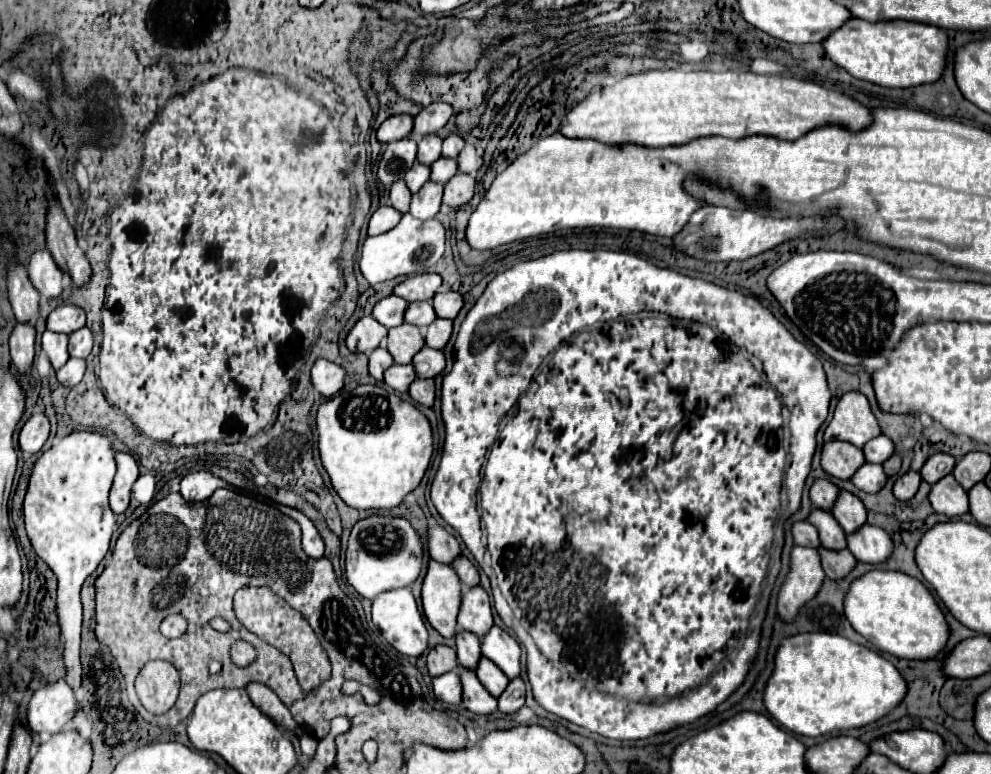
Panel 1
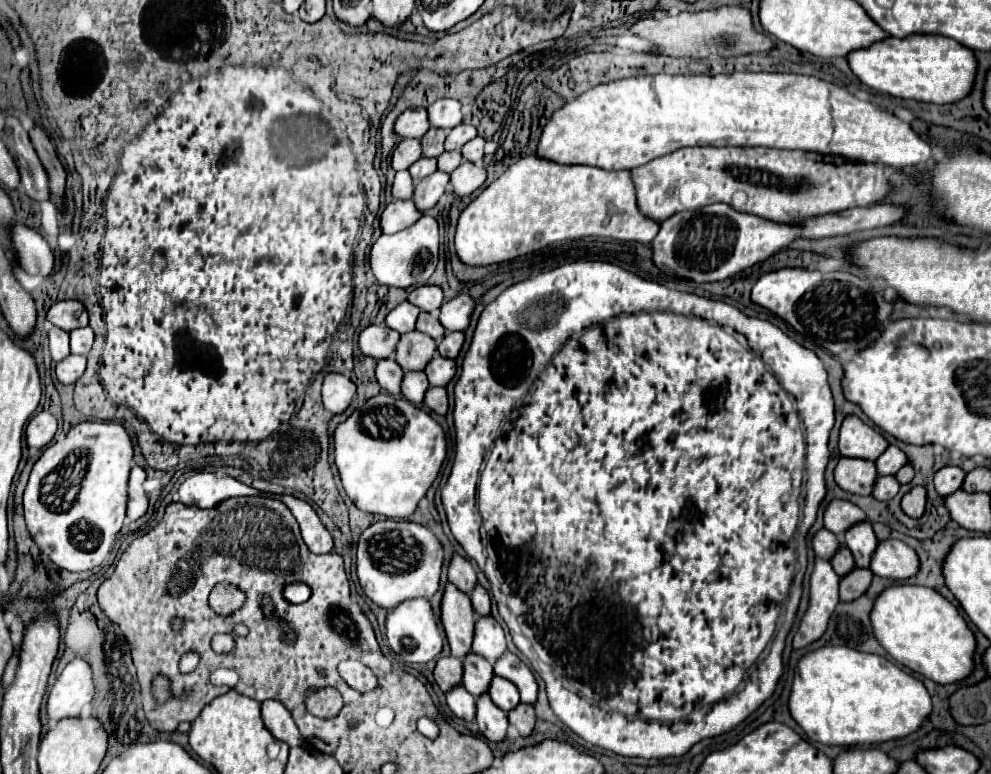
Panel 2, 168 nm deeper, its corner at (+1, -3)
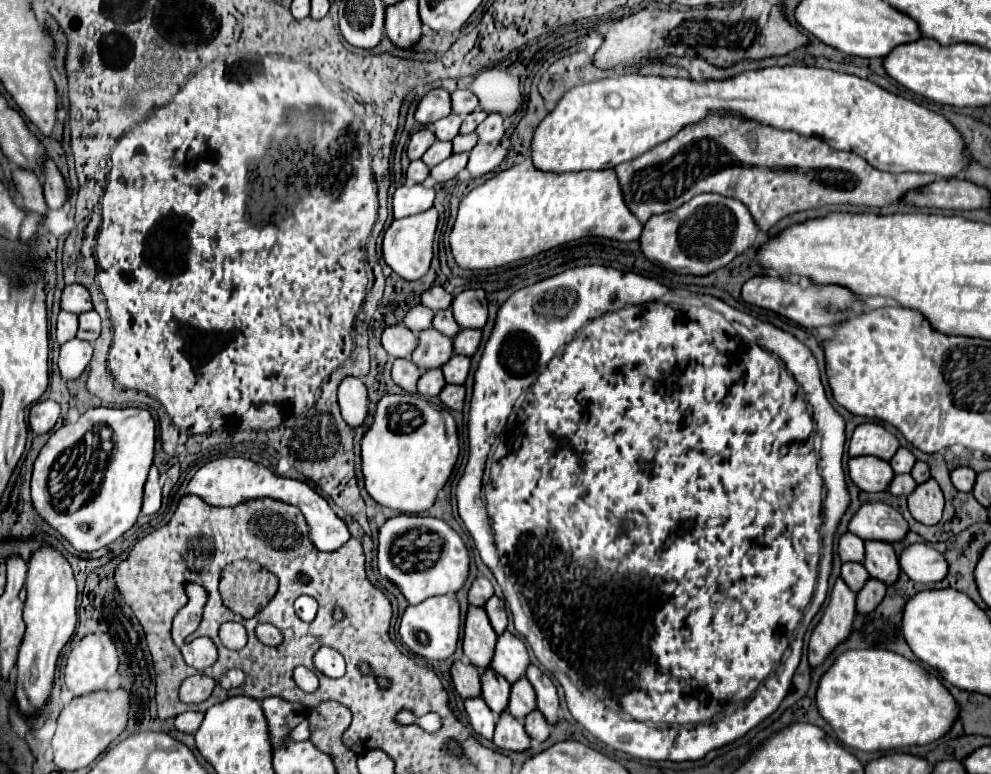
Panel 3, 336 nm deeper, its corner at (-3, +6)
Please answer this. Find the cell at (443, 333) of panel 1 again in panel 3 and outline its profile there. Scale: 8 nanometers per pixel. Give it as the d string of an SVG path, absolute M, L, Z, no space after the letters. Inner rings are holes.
M461 330L453 338L453 350L455 350L455 354L473 356L479 342L481 342L481 330Z

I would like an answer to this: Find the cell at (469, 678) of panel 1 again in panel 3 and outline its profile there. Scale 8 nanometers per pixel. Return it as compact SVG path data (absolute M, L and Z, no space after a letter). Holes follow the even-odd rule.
M503 710L495 724L493 744L503 750L527 750L531 746L531 738L527 736L523 722L515 720L507 710Z

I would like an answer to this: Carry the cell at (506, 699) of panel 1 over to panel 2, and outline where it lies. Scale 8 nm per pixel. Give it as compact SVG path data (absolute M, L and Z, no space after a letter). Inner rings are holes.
M519 705L515 707L509 715L509 723L523 735L523 737L529 737L533 733L533 727L535 727L535 711L531 705Z

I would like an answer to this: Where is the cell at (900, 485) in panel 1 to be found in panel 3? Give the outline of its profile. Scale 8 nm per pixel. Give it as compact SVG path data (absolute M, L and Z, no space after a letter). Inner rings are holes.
M933 478L919 484L915 492L907 496L907 506L915 520L929 526L937 524L943 514L943 494L941 494L939 484Z

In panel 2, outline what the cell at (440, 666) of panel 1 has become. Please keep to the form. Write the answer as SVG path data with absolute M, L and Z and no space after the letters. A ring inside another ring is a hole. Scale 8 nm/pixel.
M441 657L437 661L437 667L435 667L433 675L435 675L435 681L441 687L441 691L447 693L453 687L461 685L461 679L463 679L463 661L459 661L457 657Z

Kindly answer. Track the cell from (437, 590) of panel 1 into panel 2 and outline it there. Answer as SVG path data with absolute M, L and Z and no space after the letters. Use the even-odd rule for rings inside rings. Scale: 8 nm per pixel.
M447 583L443 595L441 619L447 633L447 641L451 645L451 655L463 659L471 651L471 643L475 635L475 613L471 599L465 593L453 589L451 583Z

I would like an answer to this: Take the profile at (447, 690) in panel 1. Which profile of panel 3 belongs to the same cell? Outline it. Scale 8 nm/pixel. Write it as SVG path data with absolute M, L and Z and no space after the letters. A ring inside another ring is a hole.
M473 696L473 698L465 698L463 700L465 710L469 714L469 722L473 726L473 730L485 738L493 738L493 728L495 728L495 720L497 714L491 712L491 708L487 708L485 700L481 696Z

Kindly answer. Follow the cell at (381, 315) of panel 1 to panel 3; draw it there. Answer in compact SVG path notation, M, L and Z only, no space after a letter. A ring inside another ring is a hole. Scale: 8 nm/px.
M417 304L415 308L411 308L411 312L407 312L407 316L403 318L403 324L411 330L411 332L421 332L425 328L431 328L431 318L435 316L433 310Z

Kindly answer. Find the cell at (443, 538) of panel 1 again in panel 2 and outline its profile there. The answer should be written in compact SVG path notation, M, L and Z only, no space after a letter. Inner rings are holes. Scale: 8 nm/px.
M453 555L453 561L449 565L449 581L463 593L471 595L471 591L477 587L477 573L473 571L471 563L463 559L461 555Z

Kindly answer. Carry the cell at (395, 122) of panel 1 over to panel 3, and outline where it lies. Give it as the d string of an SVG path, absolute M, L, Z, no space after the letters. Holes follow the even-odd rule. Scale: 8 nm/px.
M431 90L417 104L415 120L419 124L433 124L439 118L449 116L449 112L451 112L451 94L447 90Z

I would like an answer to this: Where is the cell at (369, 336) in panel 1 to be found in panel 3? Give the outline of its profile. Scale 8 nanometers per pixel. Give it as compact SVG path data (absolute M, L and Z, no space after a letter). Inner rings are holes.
M393 324L381 334L381 344L393 358L409 358L417 346L417 336L403 324Z

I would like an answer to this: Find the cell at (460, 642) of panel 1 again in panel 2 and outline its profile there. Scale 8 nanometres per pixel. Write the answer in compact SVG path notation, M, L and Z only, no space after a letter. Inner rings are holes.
M469 653L463 665L465 665L463 687L473 697L481 697L489 693L489 685L493 679L493 665L489 661L483 661L483 657L475 657L475 653Z

